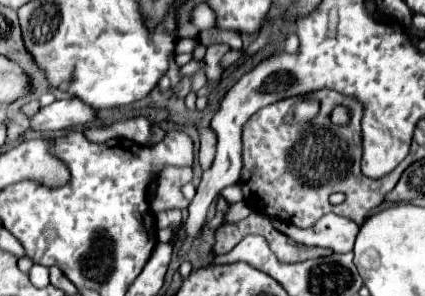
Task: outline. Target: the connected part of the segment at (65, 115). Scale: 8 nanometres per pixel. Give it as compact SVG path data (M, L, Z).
M79 98L55 100L49 106L43 106L37 116L31 118L31 130L39 132L57 132L73 126L87 126L97 120L97 112Z

